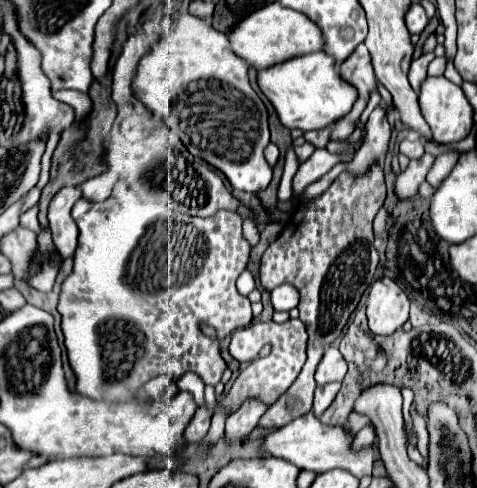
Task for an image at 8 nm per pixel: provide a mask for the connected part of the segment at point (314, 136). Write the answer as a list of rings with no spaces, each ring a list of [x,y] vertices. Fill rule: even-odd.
[[[324,128],[324,130],[316,130],[316,132],[304,132],[304,138],[308,142],[312,142],[316,148],[324,148],[328,144],[332,128]]]

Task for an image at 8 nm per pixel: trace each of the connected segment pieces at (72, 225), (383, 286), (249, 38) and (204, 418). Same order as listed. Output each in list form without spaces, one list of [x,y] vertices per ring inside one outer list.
[[[62,188],[50,202],[48,208],[48,220],[52,230],[52,240],[56,250],[62,258],[68,258],[74,254],[78,246],[78,226],[72,218],[72,208],[76,200],[80,200],[82,188]]]
[[[390,278],[376,280],[370,288],[370,296],[366,302],[368,324],[374,334],[394,334],[408,322],[410,302],[404,290],[392,282]]]
[[[272,2],[256,12],[252,12],[248,18],[244,18],[230,34],[230,48],[234,54],[244,58],[250,66],[256,70],[270,68],[272,64],[282,64],[284,60],[290,60],[292,56],[304,56],[308,52],[320,52],[324,48],[324,36],[308,16],[284,8],[280,2]]]
[[[196,408],[190,424],[184,430],[186,442],[198,442],[198,440],[202,440],[206,436],[208,428],[210,428],[210,412],[206,408]]]

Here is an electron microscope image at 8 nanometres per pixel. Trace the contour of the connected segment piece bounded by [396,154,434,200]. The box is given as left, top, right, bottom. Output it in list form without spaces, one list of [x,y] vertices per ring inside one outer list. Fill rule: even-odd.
[[[424,154],[420,160],[410,160],[408,168],[398,174],[396,196],[400,200],[408,200],[408,198],[412,198],[412,196],[418,194],[418,188],[424,182],[424,178],[426,178],[432,162],[434,162],[434,158],[430,154]]]

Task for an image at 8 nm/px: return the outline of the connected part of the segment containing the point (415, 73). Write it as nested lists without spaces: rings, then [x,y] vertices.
[[[428,52],[428,54],[422,54],[418,60],[412,62],[412,66],[410,66],[410,74],[408,74],[412,88],[416,88],[416,90],[420,88],[420,84],[422,84],[424,78],[426,78],[426,68],[428,68],[428,64],[430,64],[434,58],[436,58],[434,52]]]

